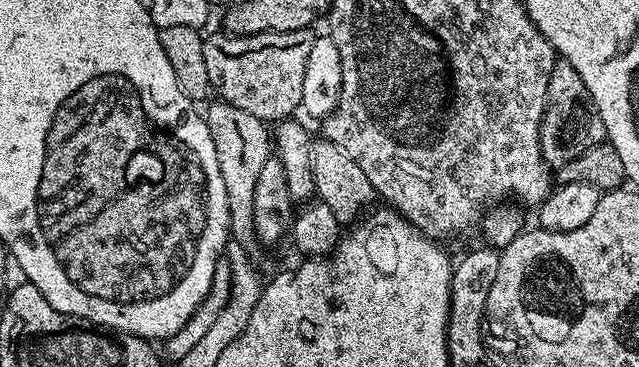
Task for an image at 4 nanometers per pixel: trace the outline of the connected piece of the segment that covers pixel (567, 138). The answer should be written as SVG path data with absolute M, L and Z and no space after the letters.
M562 60L556 61L553 72L549 76L547 103L539 129L541 140L541 156L548 166L558 168L569 164L569 160L577 160L583 152L589 152L598 142L606 139L607 133L601 124L601 116L585 88L585 80L577 76L577 68Z

